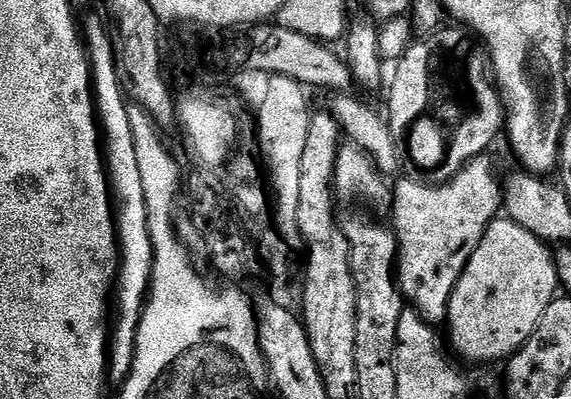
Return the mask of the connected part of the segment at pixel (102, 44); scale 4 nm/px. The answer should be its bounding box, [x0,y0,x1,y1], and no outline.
[83,17,153,383]

